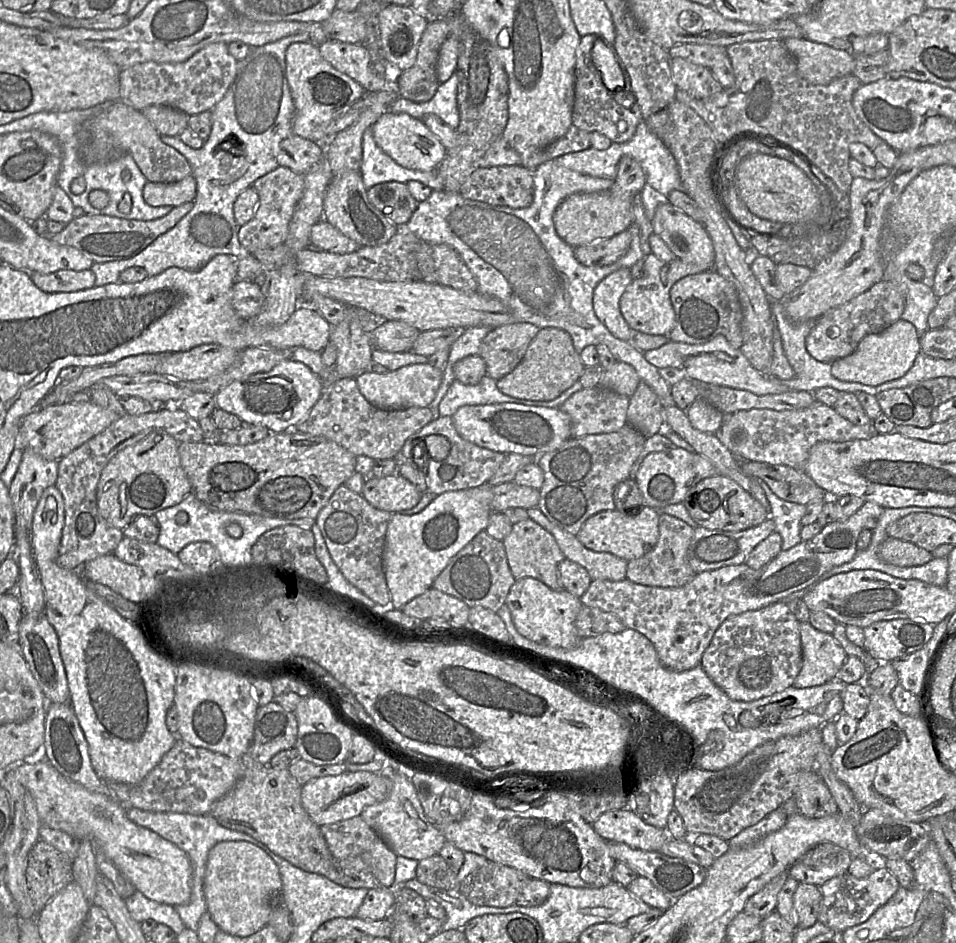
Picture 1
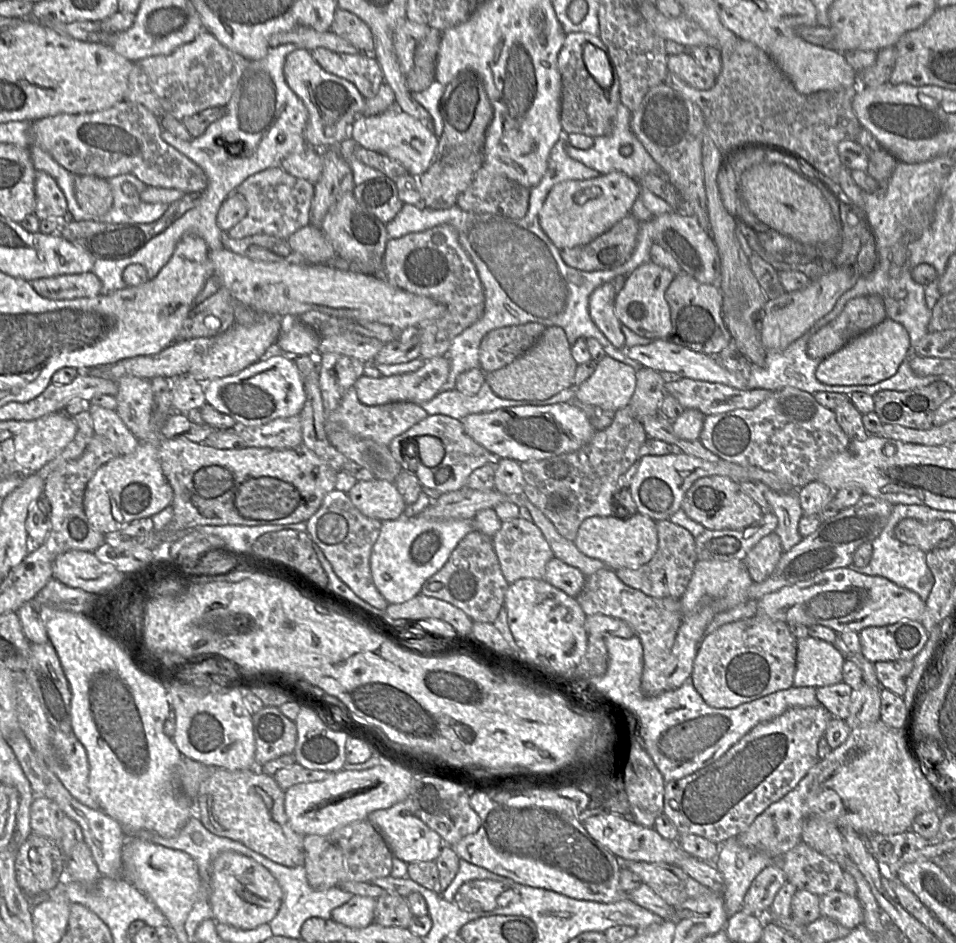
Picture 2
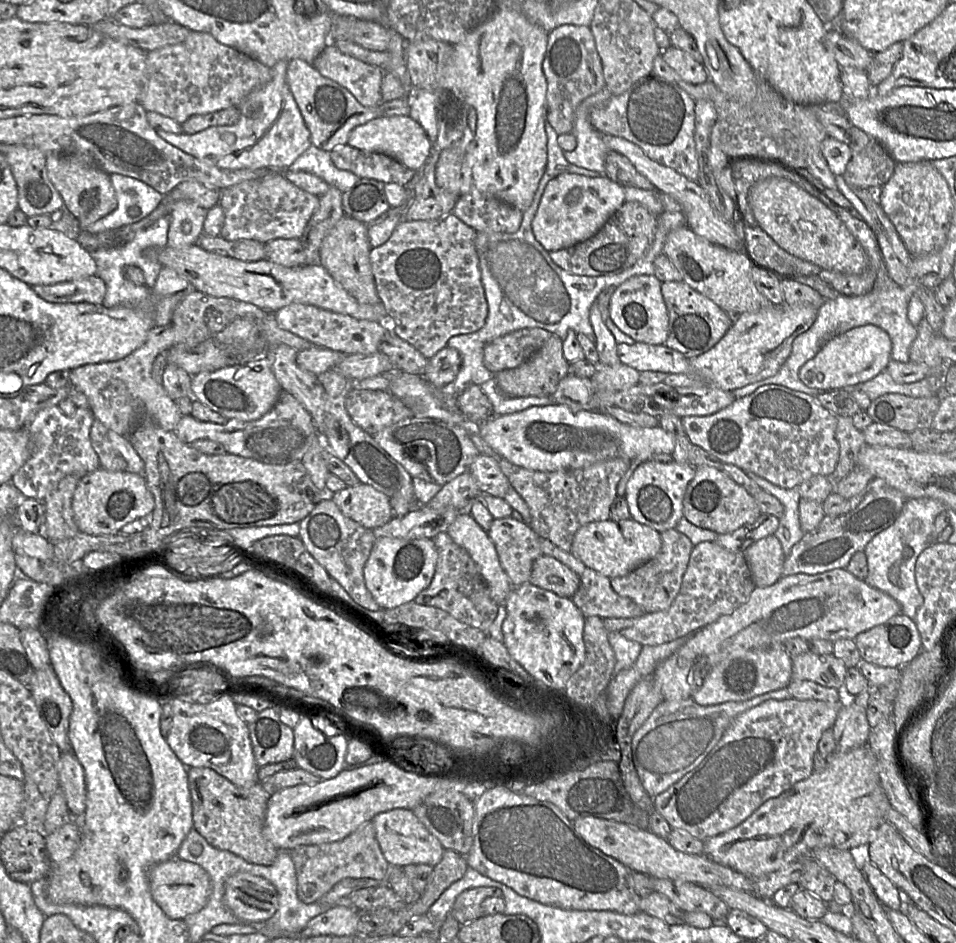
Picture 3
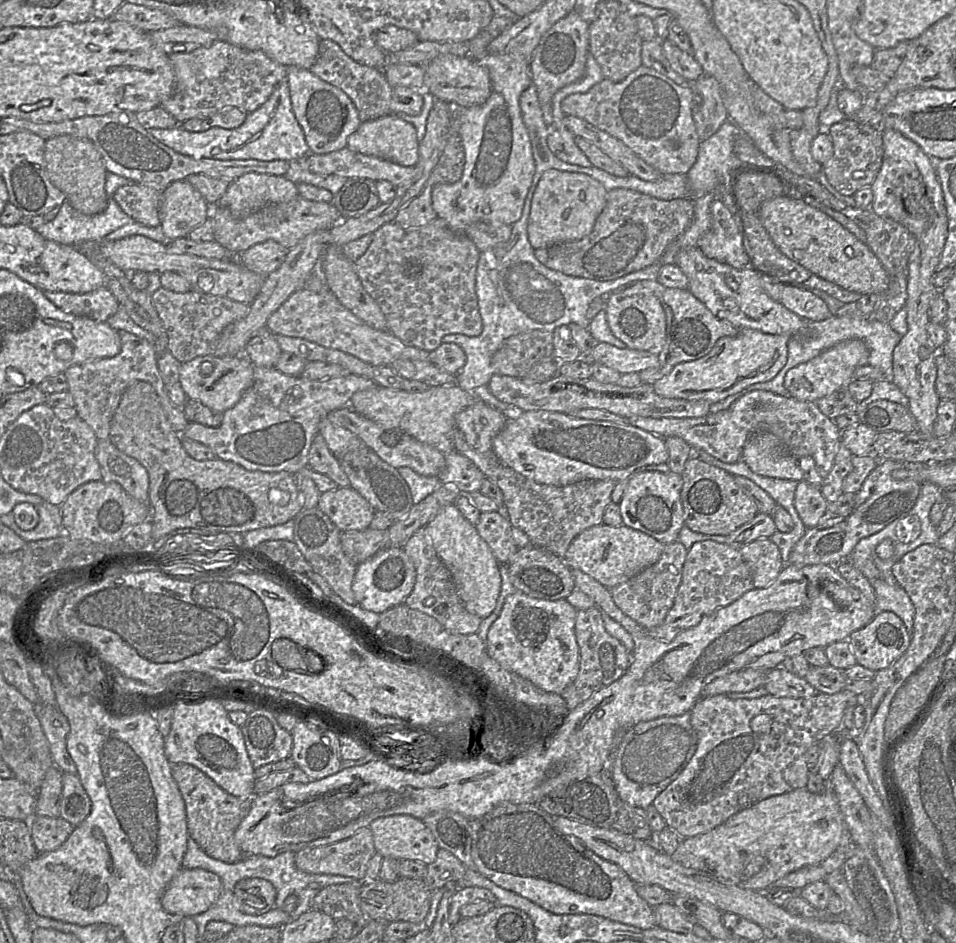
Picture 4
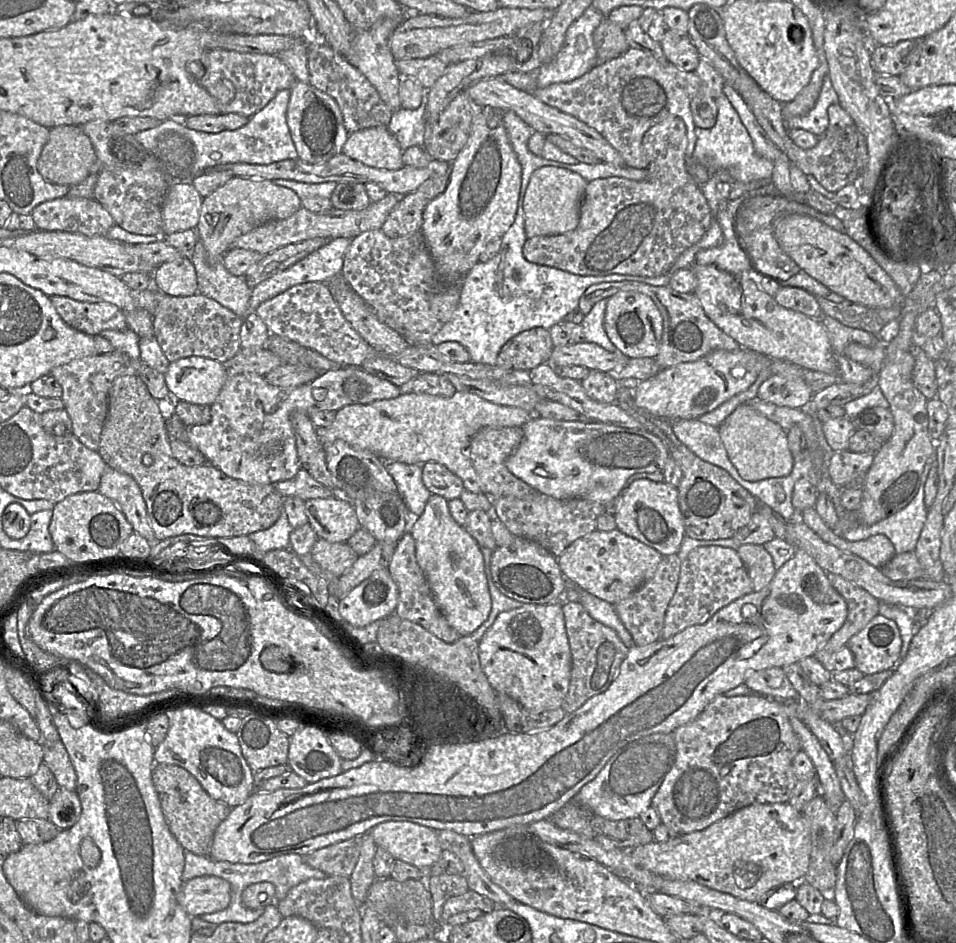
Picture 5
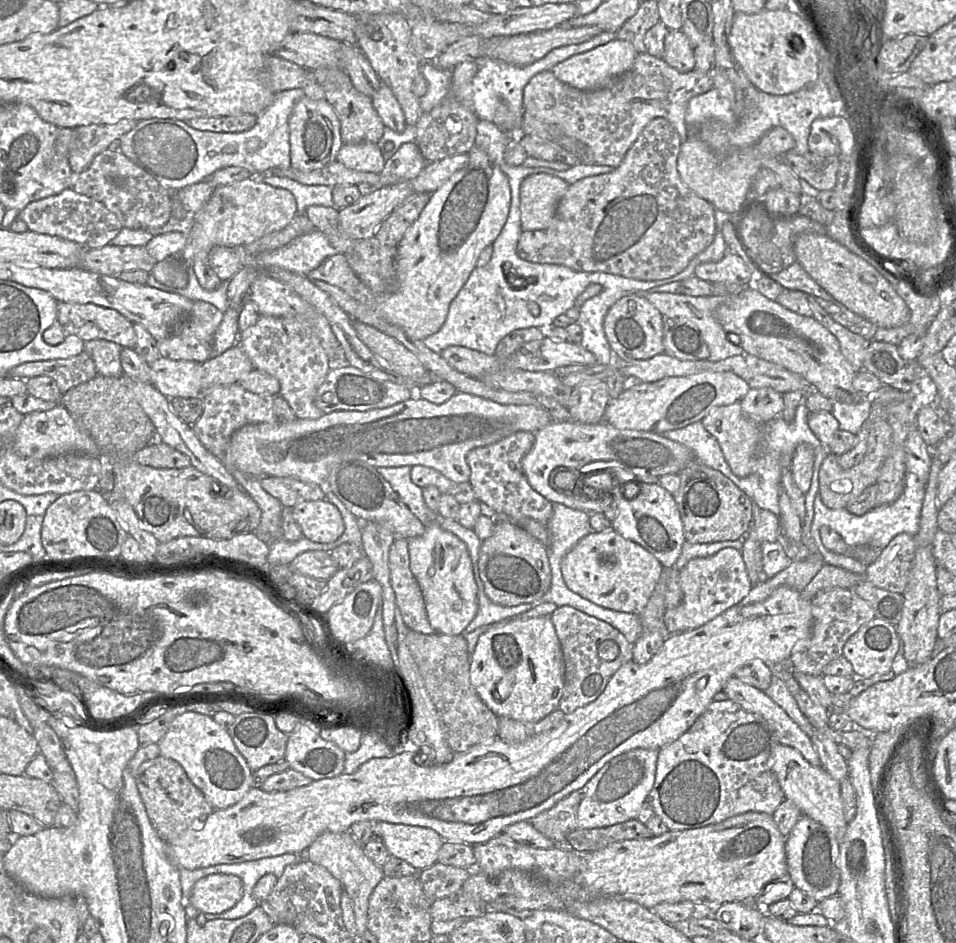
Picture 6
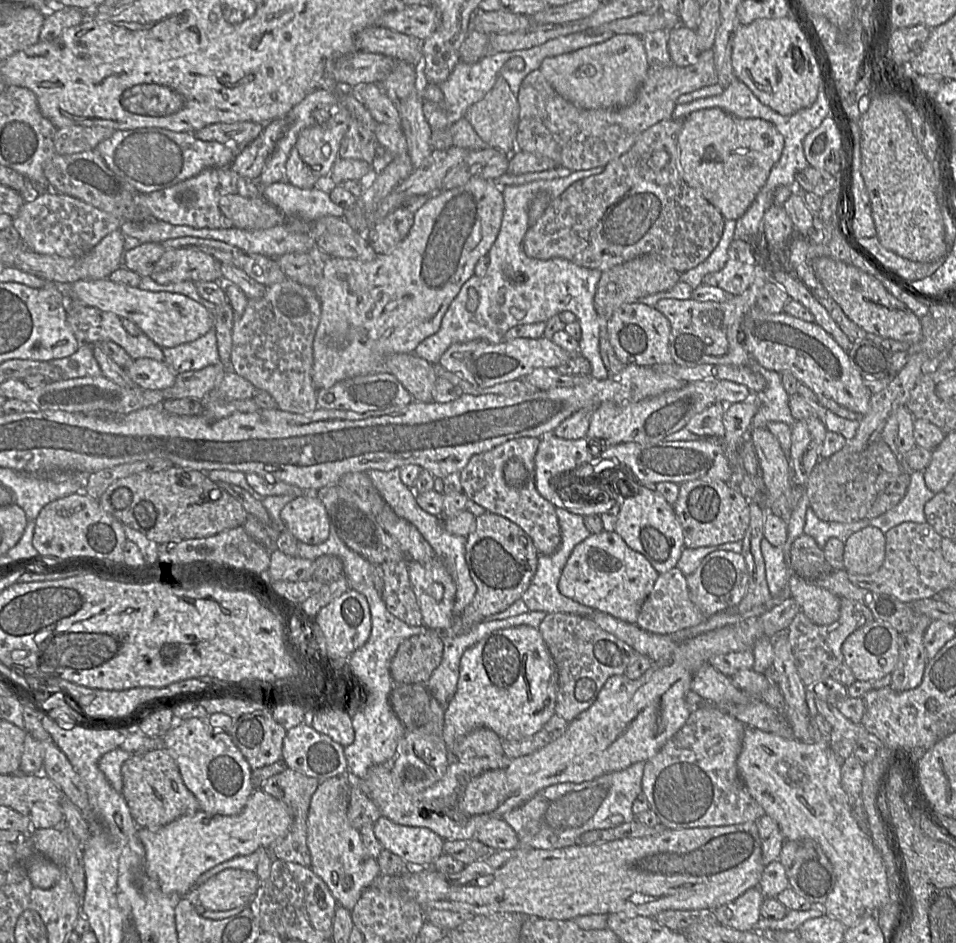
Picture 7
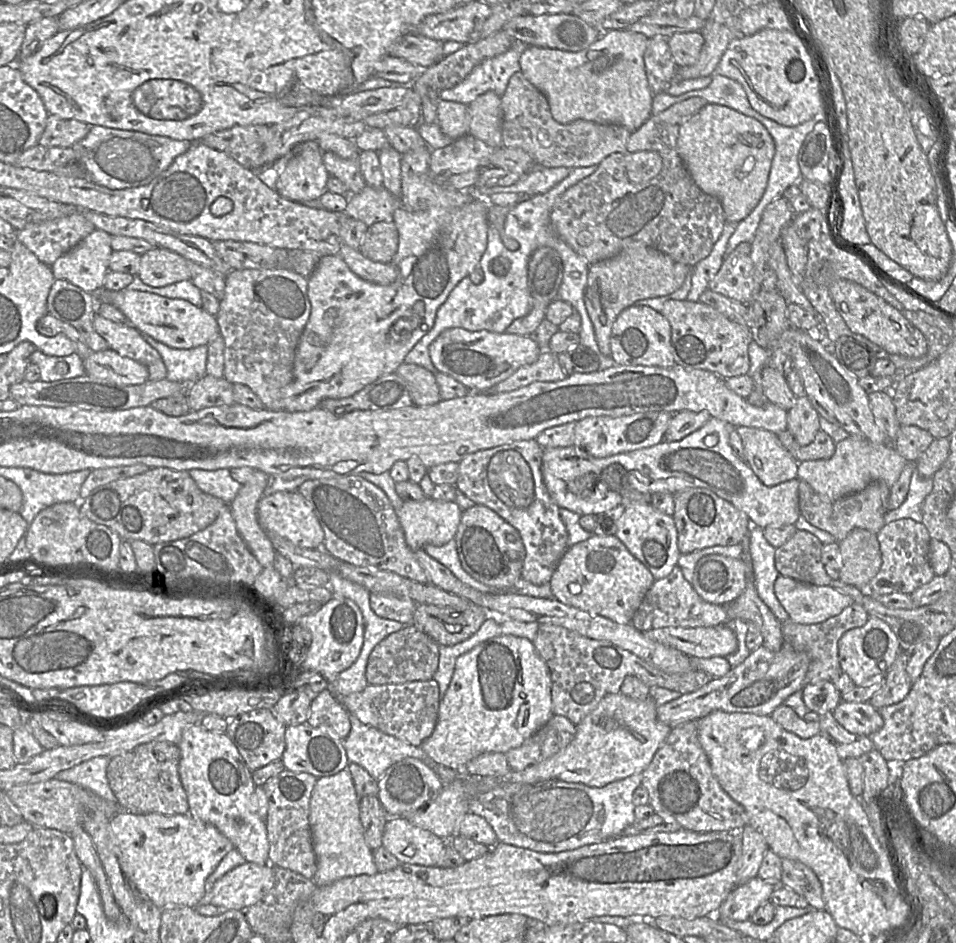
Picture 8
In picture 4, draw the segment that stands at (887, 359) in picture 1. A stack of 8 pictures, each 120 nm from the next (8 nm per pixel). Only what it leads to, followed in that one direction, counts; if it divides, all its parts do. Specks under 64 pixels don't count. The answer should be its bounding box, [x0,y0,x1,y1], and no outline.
[785,340,869,402]

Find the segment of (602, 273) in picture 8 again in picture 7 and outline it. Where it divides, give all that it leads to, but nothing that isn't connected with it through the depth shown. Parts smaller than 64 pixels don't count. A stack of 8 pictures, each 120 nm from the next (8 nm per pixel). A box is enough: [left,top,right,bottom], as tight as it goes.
[594,255,680,378]

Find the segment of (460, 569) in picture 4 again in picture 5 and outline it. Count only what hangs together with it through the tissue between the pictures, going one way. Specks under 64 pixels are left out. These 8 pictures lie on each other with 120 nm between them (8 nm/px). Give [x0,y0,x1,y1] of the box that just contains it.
[407,494,492,636]

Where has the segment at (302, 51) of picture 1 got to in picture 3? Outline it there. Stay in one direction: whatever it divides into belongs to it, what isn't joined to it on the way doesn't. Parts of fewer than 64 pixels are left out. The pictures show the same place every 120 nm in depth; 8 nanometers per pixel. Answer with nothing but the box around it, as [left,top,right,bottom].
[286,58,409,151]

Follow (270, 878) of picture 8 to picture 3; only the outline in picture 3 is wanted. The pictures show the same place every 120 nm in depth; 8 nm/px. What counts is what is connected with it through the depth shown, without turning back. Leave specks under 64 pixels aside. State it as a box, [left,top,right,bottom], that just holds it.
[149,857,212,920]

